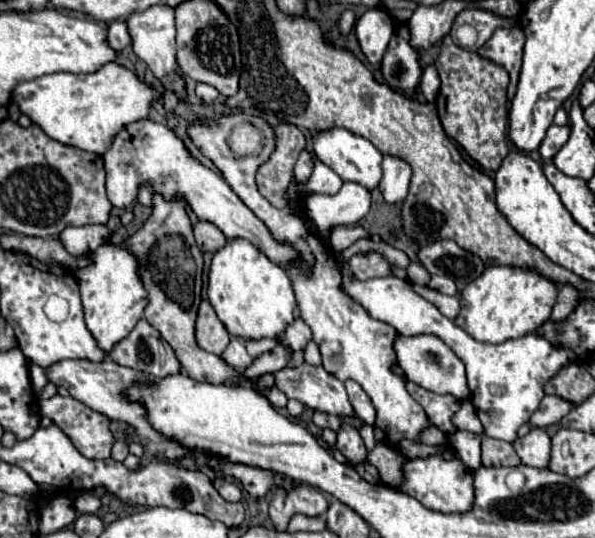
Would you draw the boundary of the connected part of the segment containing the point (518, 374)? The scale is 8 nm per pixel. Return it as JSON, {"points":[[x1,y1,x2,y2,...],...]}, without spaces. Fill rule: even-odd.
{"points":[[343,272,345,292,359,302,375,320,391,324,401,336,433,334,441,338,465,364,467,382,471,390,471,402,477,408,477,416,485,426,489,438,513,442,517,438,519,426,523,426,529,416,537,410,541,398,545,396,543,386,565,366,577,362,577,354,569,348,553,346,539,334,527,334,523,338,507,340,503,344,481,344,473,340,465,330,461,330,453,320,445,318,433,304,423,300,413,292,411,282,399,276,383,276,369,280,355,280,349,272]]}

